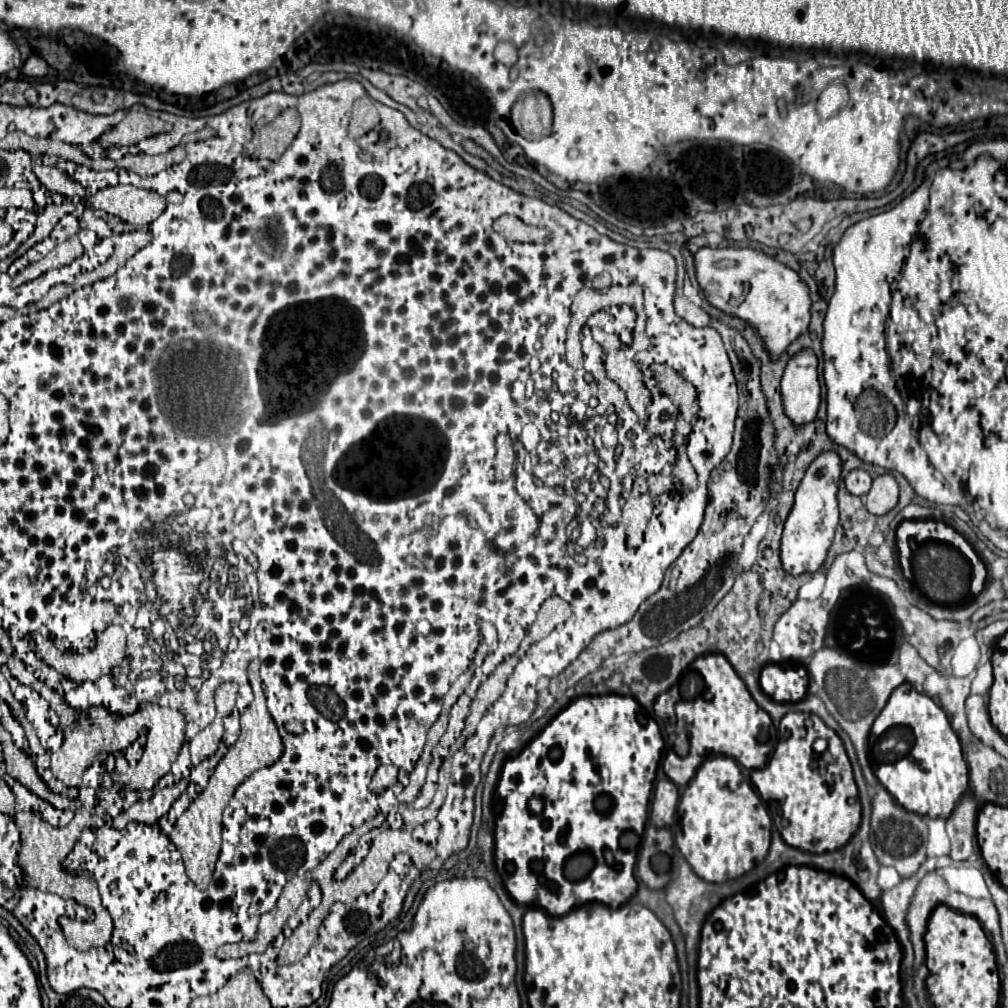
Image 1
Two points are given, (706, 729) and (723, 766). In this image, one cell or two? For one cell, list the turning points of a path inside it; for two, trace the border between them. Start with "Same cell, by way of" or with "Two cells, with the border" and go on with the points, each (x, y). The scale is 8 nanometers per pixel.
Two cells, with the border (681, 789), (687, 786), (687, 783), (693, 778), (697, 767), (701, 763), (716, 755), (732, 757), (745, 772)

